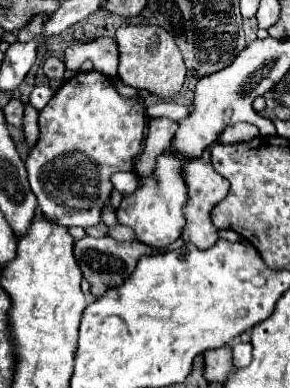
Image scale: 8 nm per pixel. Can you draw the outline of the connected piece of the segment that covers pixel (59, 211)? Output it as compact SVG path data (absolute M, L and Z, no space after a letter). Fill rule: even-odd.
M100 72L76 74L66 80L52 100L40 112L40 138L30 150L26 160L28 182L38 198L42 214L66 228L96 226L100 222L100 210L110 200L112 182L110 176L120 170L132 170L136 156L142 152L142 140L146 130L144 106L136 98L122 98L110 80Z

